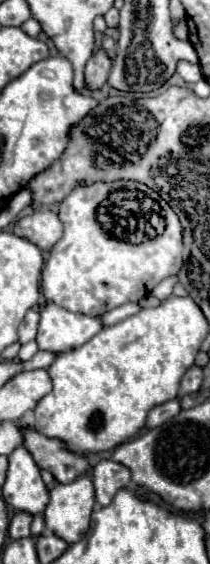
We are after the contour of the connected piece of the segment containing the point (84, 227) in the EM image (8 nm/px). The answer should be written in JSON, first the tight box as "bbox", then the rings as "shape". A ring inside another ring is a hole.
{"bbox":[43,181,183,315],"shape":[[[97,181],[93,185],[77,185],[61,203],[59,203],[59,219],[65,227],[63,231],[63,237],[53,245],[53,249],[49,251],[49,257],[47,257],[47,263],[43,267],[43,295],[69,309],[69,311],[77,311],[77,313],[87,313],[87,315],[103,315],[105,311],[109,309],[115,309],[123,303],[131,303],[131,301],[139,301],[143,299],[145,295],[151,293],[151,289],[161,283],[165,277],[177,273],[183,265],[183,227],[179,223],[179,217],[175,215],[175,211],[153,191],[149,189],[147,185],[143,183],[137,183],[137,181]],[[117,189],[137,189],[137,191],[143,191],[147,195],[151,195],[157,203],[161,203],[161,209],[165,211],[165,231],[161,235],[157,235],[153,241],[147,241],[147,243],[139,243],[139,245],[133,245],[131,241],[125,241],[121,237],[111,237],[107,235],[99,221],[95,219],[97,217],[97,207],[99,203],[111,193],[111,191],[117,191]]]}

